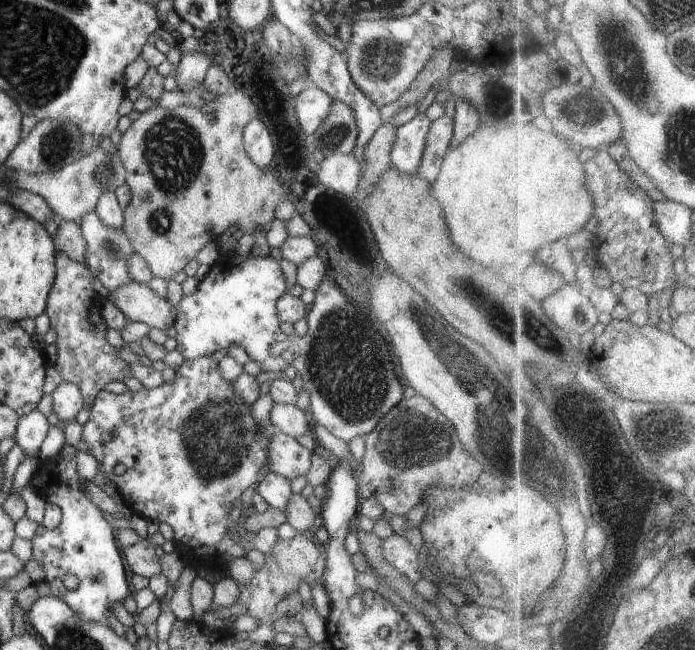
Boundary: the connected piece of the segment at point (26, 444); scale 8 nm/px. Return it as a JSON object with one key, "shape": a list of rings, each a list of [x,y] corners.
{"shape":[[[34,409],[30,414],[19,418],[16,434],[16,444],[26,453],[26,458],[37,458],[40,446],[46,438],[50,424],[40,410]]]}

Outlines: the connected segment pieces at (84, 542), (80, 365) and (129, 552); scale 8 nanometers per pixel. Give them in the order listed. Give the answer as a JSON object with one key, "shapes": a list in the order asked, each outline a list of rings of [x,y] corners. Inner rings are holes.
{"shapes":[[[[63,444],[59,452],[39,467],[35,492],[45,502],[55,504],[62,511],[62,522],[58,528],[47,530],[40,527],[32,538],[32,559],[43,566],[46,573],[44,582],[49,584],[50,596],[66,602],[84,622],[109,626],[110,615],[120,602],[125,602],[130,592],[126,581],[126,568],[120,556],[120,545],[116,529],[108,524],[102,510],[84,494],[84,478],[78,476],[77,451],[74,446]],[[66,574],[74,574],[79,580],[76,589],[67,589],[62,580]]],[[[58,251],[56,254],[56,276],[54,276],[54,284],[49,292],[45,312],[50,319],[50,330],[56,332],[57,358],[53,366],[57,369],[62,378],[62,382],[70,382],[76,384],[80,388],[82,398],[84,398],[83,406],[92,408],[93,400],[96,395],[103,391],[104,384],[119,380],[122,382],[125,378],[132,377],[130,374],[130,366],[118,354],[118,349],[114,348],[106,338],[107,326],[101,315],[100,296],[94,291],[93,276],[90,270],[86,268],[83,262],[76,262],[71,259],[65,252]]],[[[147,539],[139,540],[130,546],[124,546],[122,556],[134,574],[150,579],[161,573],[160,559]]]]}

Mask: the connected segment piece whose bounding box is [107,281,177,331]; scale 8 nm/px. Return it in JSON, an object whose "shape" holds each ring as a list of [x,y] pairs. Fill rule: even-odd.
{"shape":[[[136,281],[129,282],[127,285],[116,288],[112,294],[108,294],[107,299],[132,322],[142,322],[150,329],[164,331],[174,326],[177,316],[176,307],[172,306],[167,298],[160,298],[148,285],[138,284]]]}

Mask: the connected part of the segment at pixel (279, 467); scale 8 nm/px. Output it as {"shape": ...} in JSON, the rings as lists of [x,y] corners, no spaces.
{"shape":[[[270,427],[270,446],[268,446],[268,470],[276,473],[288,481],[305,477],[311,468],[314,452],[301,446],[296,439],[288,437],[280,429]]]}

